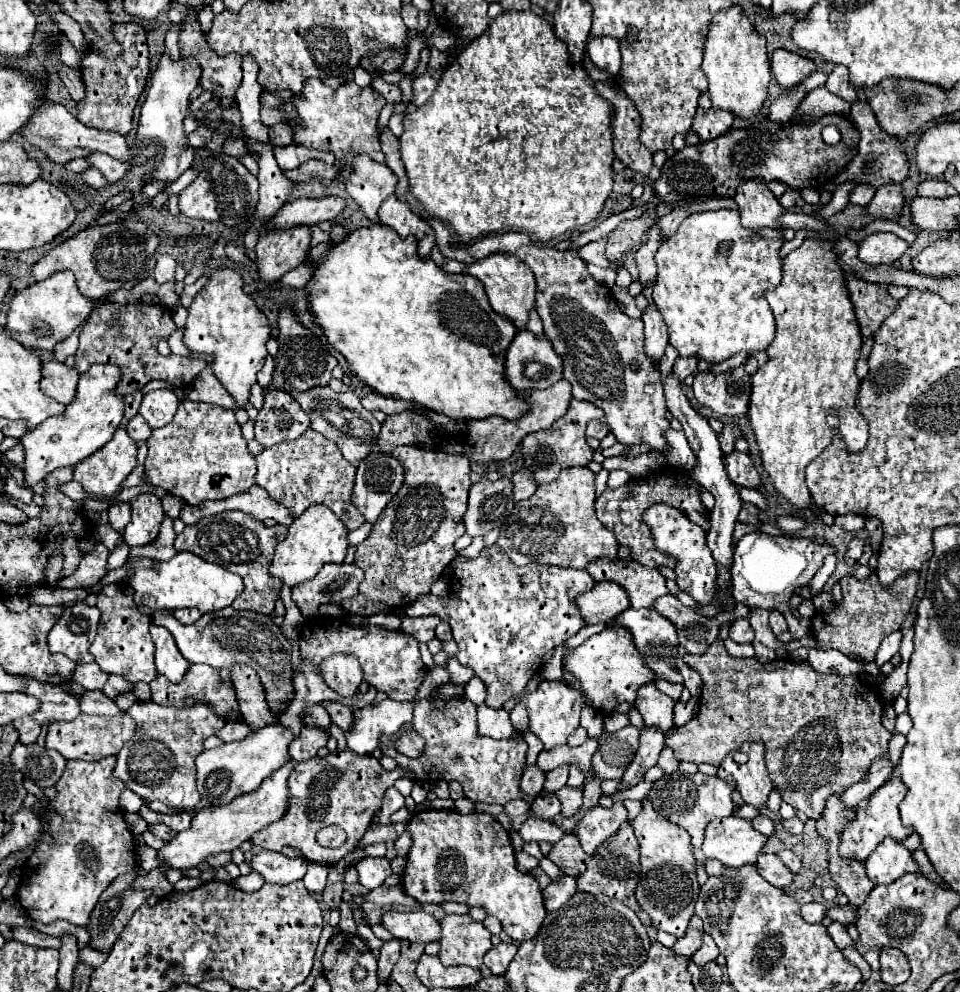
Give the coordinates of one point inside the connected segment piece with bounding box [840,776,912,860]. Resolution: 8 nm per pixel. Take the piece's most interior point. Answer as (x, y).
(880, 818)

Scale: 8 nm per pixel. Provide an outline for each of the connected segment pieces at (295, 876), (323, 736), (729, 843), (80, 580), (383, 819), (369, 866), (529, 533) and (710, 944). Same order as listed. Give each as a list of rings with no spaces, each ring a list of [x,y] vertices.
[[[264,850],[252,858],[250,866],[270,884],[290,884],[304,878],[308,862],[304,858],[286,858],[280,852]]]
[[[302,726],[298,738],[290,744],[290,758],[294,758],[296,762],[314,758],[316,752],[318,752],[318,748],[326,746],[328,736],[330,736],[330,734],[326,734],[322,728]]]
[[[738,816],[716,818],[706,826],[702,852],[706,858],[716,858],[724,866],[738,868],[756,862],[768,836],[752,828],[752,824]]]
[[[98,542],[96,548],[82,558],[78,570],[72,576],[68,576],[68,578],[58,580],[58,584],[52,586],[52,590],[56,590],[56,588],[62,588],[62,590],[64,588],[80,588],[80,586],[94,586],[94,584],[98,584],[106,576],[106,572],[108,572],[108,566],[106,566],[108,564],[108,556],[110,556],[108,548],[104,548]]]
[[[390,788],[386,794],[384,794],[384,804],[380,808],[380,814],[378,814],[378,824],[384,824],[388,826],[390,824],[390,816],[400,810],[404,806],[404,796],[396,790],[396,788]]]
[[[372,856],[358,862],[356,870],[360,874],[360,884],[366,886],[368,890],[374,890],[374,888],[382,886],[384,880],[392,874],[388,858],[372,858]]]
[[[564,468],[560,470],[558,478],[540,484],[536,494],[524,502],[516,502],[512,514],[504,520],[502,532],[500,532],[500,548],[510,556],[510,560],[516,566],[526,566],[526,564],[554,564],[554,566],[564,566],[564,568],[586,568],[592,560],[598,558],[618,558],[618,540],[612,530],[600,524],[600,520],[594,514],[594,472],[588,468]]]
[[[702,934],[702,946],[696,950],[696,954],[692,956],[692,960],[700,966],[700,964],[704,964],[704,962],[716,960],[718,954],[720,954],[720,952],[718,952],[718,946],[714,944],[714,940],[712,940],[708,934]]]

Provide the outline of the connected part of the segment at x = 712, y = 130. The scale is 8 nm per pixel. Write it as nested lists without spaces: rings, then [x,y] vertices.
[[[698,110],[696,112],[696,118],[694,118],[694,124],[692,124],[692,130],[704,140],[714,140],[722,134],[726,134],[730,128],[732,128],[732,120],[734,120],[734,114],[728,112],[728,110]]]

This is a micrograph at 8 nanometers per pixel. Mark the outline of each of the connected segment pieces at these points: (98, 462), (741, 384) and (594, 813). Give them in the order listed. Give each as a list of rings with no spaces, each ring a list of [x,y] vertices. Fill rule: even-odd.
[[[120,426],[108,444],[74,466],[74,480],[80,482],[88,494],[112,496],[134,466],[136,442],[126,434],[126,428]]]
[[[744,366],[714,374],[698,372],[692,384],[694,396],[702,406],[724,416],[744,416],[748,412],[752,382]]]
[[[614,802],[610,808],[602,808],[600,804],[586,810],[584,818],[576,824],[574,834],[580,840],[584,852],[592,854],[604,840],[608,840],[620,824],[628,820],[628,812],[622,802]]]

